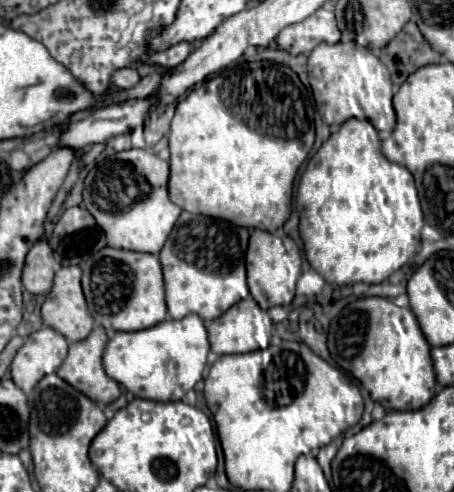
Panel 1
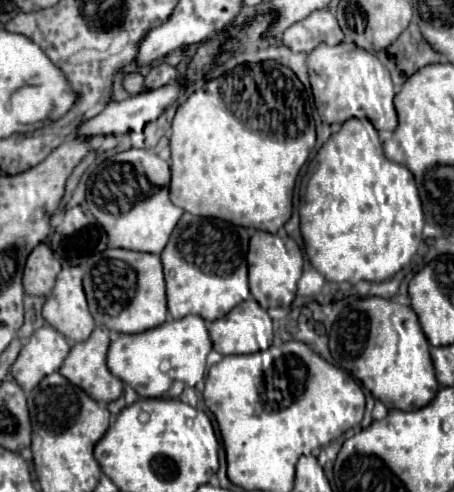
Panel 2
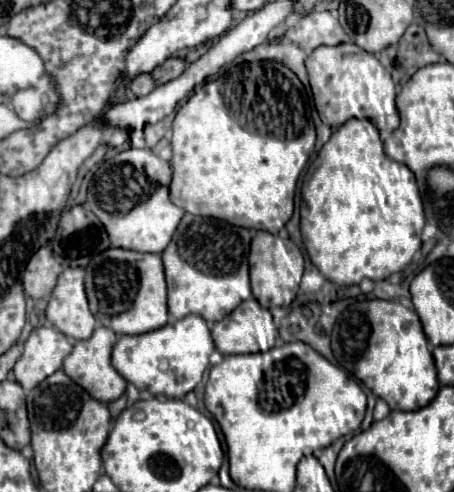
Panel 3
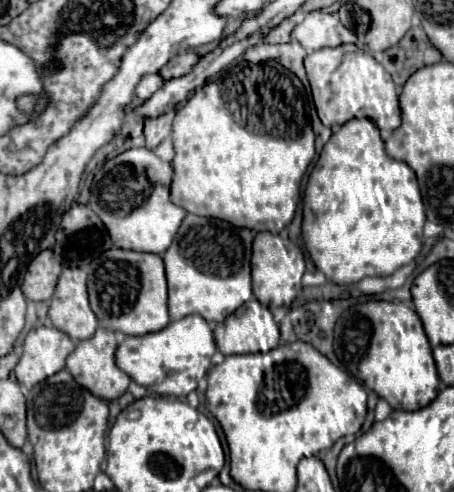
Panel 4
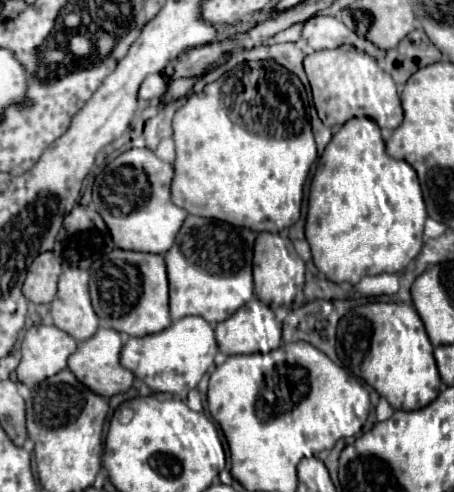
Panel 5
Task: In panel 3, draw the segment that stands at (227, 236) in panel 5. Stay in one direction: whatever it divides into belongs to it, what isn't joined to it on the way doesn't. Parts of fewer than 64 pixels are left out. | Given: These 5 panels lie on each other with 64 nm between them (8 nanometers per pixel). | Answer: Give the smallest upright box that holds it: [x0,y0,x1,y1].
[162,214,252,322]

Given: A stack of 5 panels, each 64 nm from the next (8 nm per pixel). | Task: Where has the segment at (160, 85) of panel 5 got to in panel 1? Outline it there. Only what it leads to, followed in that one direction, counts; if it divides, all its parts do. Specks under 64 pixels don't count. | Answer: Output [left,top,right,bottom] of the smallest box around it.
[112,68,140,90]

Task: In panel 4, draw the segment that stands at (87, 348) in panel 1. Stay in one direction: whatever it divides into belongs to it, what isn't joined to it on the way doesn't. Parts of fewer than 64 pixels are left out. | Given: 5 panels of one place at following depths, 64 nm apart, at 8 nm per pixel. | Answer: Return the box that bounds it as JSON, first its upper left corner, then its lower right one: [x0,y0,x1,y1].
[66,328,132,400]

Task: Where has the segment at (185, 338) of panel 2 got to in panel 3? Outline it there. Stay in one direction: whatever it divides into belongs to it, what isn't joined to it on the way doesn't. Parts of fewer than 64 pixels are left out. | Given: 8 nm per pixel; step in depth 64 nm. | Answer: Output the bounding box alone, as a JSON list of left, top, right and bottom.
[112,314,214,398]

